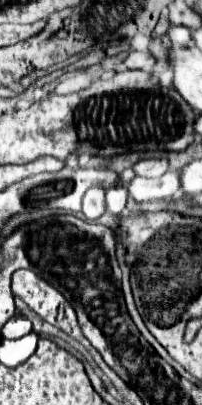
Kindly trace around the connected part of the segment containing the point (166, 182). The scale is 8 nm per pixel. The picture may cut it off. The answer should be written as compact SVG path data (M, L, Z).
M168 171L160 179L144 179L134 177L130 181L128 193L136 201L154 201L154 199L168 199L180 191L180 173Z

